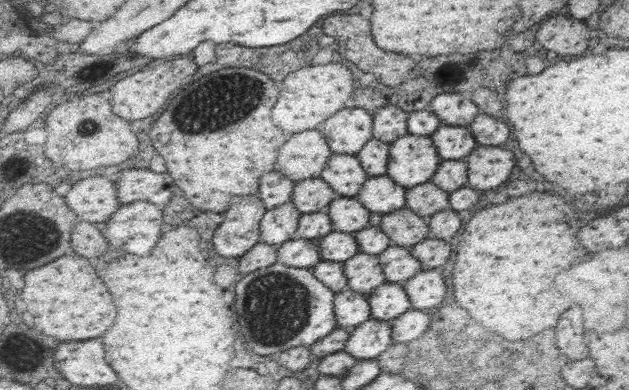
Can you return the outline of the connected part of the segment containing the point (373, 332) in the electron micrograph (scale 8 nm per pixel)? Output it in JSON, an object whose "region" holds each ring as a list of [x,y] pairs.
{"region":[[[369,318],[355,326],[345,350],[355,358],[375,358],[387,350],[391,342],[390,321]]]}

